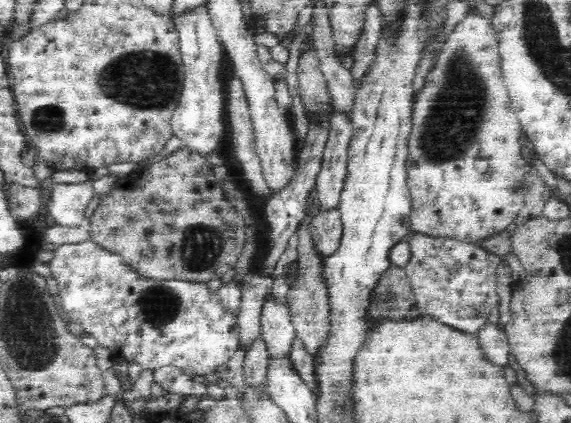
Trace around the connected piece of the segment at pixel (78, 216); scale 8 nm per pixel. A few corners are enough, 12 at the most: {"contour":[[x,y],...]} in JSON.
{"contour":[[91,180],[54,184],[46,213],[78,229],[94,194]]}

